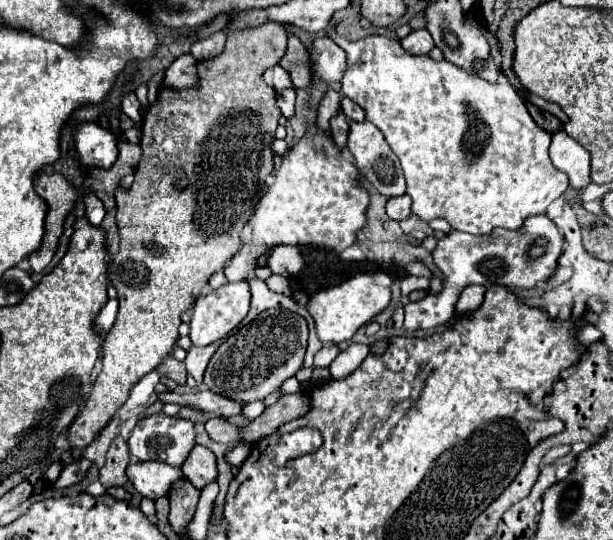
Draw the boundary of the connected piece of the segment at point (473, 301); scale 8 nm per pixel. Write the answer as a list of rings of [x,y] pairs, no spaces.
[[[471,285],[471,287],[465,287],[459,295],[459,301],[457,301],[457,309],[455,309],[455,315],[465,315],[465,313],[471,313],[475,311],[481,303],[483,303],[483,297],[485,297],[485,289],[479,287],[479,285]]]

